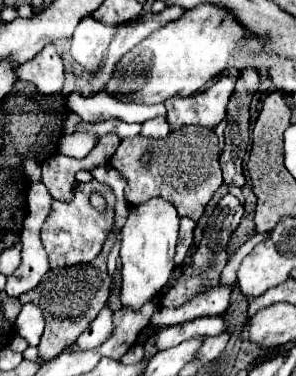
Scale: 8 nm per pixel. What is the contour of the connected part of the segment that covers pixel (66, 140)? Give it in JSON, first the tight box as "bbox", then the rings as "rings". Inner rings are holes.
{"bbox":[59,131,97,159],"rings":[[[81,131],[77,135],[65,135],[63,137],[63,143],[59,147],[61,153],[69,155],[69,157],[75,157],[75,159],[81,159],[85,157],[85,153],[89,153],[93,147],[97,145],[97,137],[89,131]]]}

